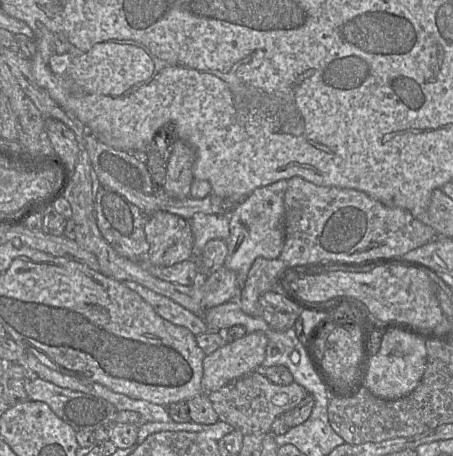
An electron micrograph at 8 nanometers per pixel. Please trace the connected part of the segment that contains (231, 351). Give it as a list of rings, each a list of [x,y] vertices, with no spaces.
[[[261,331],[246,333],[243,337],[226,342],[203,359],[202,388],[205,394],[215,392],[223,386],[259,369],[266,356],[268,339]]]

